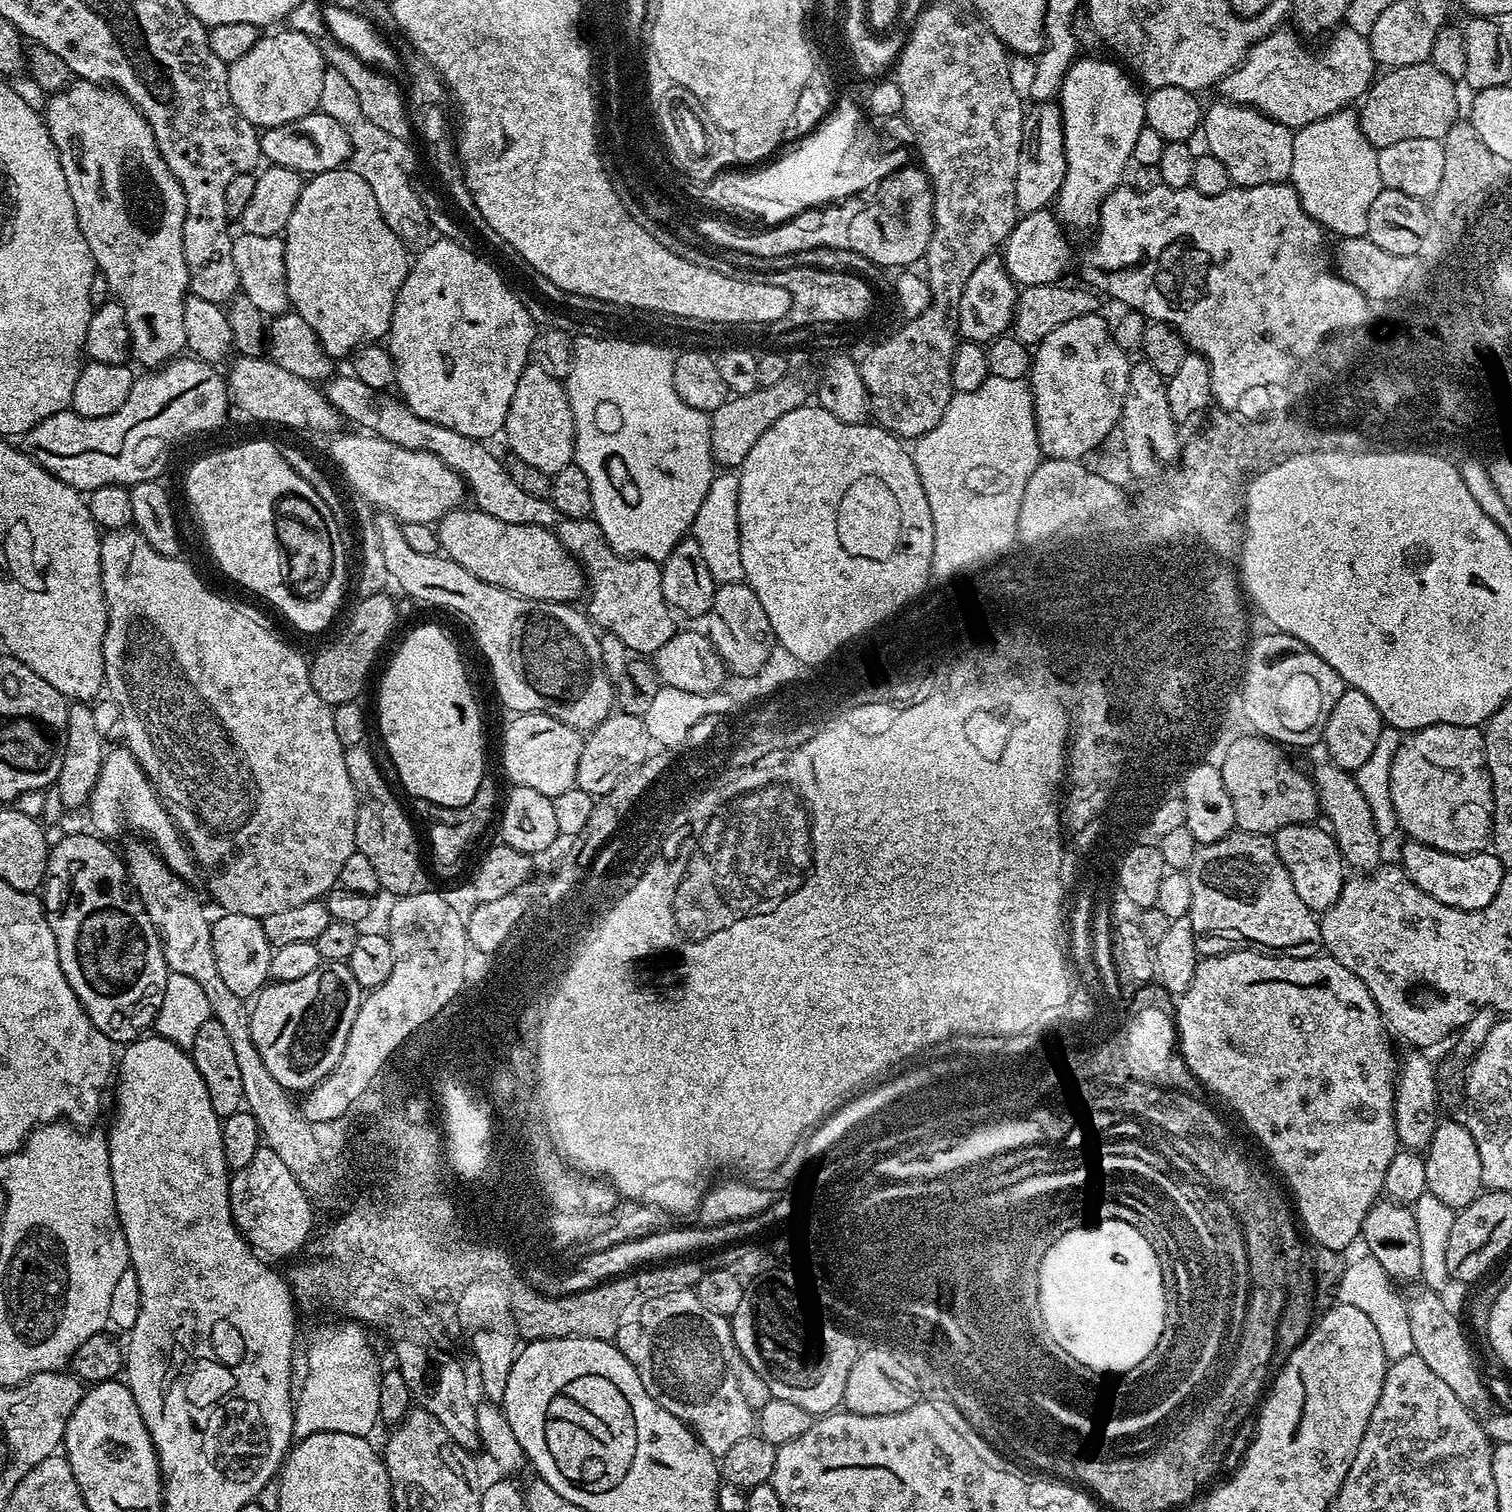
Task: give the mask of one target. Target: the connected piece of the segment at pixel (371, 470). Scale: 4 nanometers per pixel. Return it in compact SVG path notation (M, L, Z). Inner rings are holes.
M360 430L351 431L333 435L328 452L340 467L345 482L358 495L365 496L373 504L373 509L391 513L403 525L410 522L435 525L447 512L465 503L464 480L450 470L442 458L423 452L421 448L406 450L406 446L386 442L386 438L381 436L365 434Z

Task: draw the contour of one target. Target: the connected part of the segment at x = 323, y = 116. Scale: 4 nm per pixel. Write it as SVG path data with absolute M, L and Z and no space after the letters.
M317 110L294 122L263 129L260 132L260 154L269 165L277 164L301 174L334 170L349 163L352 140L348 132L349 129L330 118L330 114Z

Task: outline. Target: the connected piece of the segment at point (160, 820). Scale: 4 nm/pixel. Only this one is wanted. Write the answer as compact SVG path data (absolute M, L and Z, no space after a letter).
M119 747L113 752L111 749L105 755L102 770L98 774L98 782L92 791L92 798L86 805L87 811L92 811L92 820L97 828L95 831L101 837L113 838L112 836L118 835L129 822L128 828L132 834L138 833L147 840L164 859L166 866L174 870L174 874L192 878L192 875L197 875L198 869L195 860L192 859L192 852L184 843L180 829L165 810L164 803L160 801L160 795L148 781L148 776L142 770L140 763L132 757L127 747Z

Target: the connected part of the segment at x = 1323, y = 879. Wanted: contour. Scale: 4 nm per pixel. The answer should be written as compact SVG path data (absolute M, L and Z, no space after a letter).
M1312 822L1282 826L1274 833L1274 843L1282 866L1286 866L1286 874L1290 874L1290 882L1294 882L1294 890L1298 890L1298 898L1306 902L1309 910L1322 914L1338 902L1346 879L1346 865L1331 831L1316 826Z

